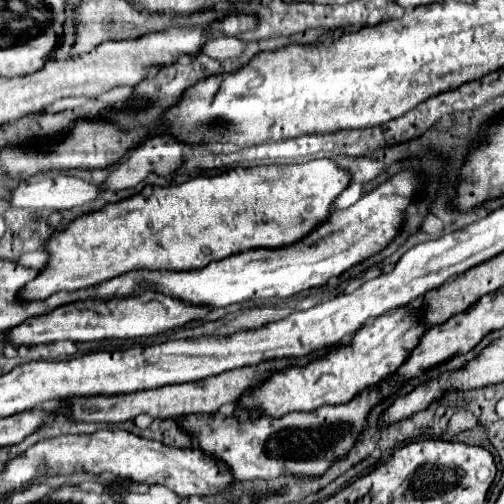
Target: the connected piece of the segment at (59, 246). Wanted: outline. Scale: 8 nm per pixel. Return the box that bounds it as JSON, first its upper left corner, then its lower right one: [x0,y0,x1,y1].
[21,158,349,300]

